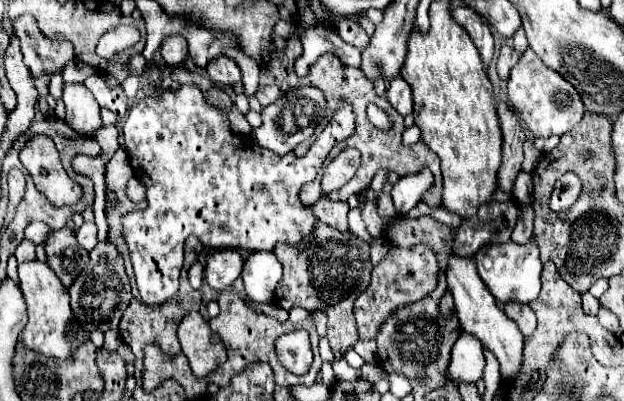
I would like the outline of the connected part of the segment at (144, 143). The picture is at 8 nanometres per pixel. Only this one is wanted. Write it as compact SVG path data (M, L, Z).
M181 86L177 94L171 94L171 90L167 90L161 98L143 98L135 102L127 114L123 138L135 178L141 180L147 188L149 206L145 210L127 214L123 224L141 300L147 306L163 304L179 290L183 244L191 234L195 234L209 250L273 250L275 244L299 246L303 238L309 238L313 234L317 222L311 206L305 206L299 200L299 190L317 178L331 148L353 134L355 112L349 102L341 102L305 156L299 158L293 152L277 156L271 150L261 148L257 142L253 144L251 136L241 136L239 140L239 136L229 128L227 114L207 104L203 92L197 86Z

